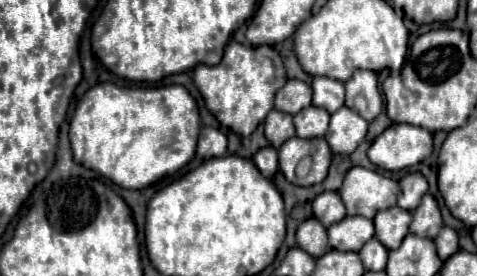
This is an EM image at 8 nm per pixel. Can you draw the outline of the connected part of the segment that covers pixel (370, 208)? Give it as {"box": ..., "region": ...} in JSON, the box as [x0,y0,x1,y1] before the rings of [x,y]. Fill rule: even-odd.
{"box":[338,167,398,219],"region":[[[352,167],[346,173],[344,185],[338,193],[346,205],[348,215],[362,215],[374,219],[378,211],[396,205],[398,183],[376,171]]]}

